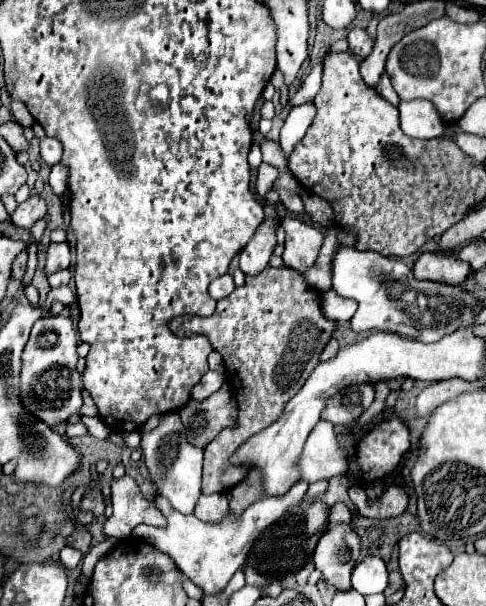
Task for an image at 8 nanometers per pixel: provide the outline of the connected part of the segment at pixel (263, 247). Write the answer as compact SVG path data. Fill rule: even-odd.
M267 218L255 232L251 242L239 254L241 272L247 276L257 276L259 272L263 272L269 264L275 244L275 222Z

